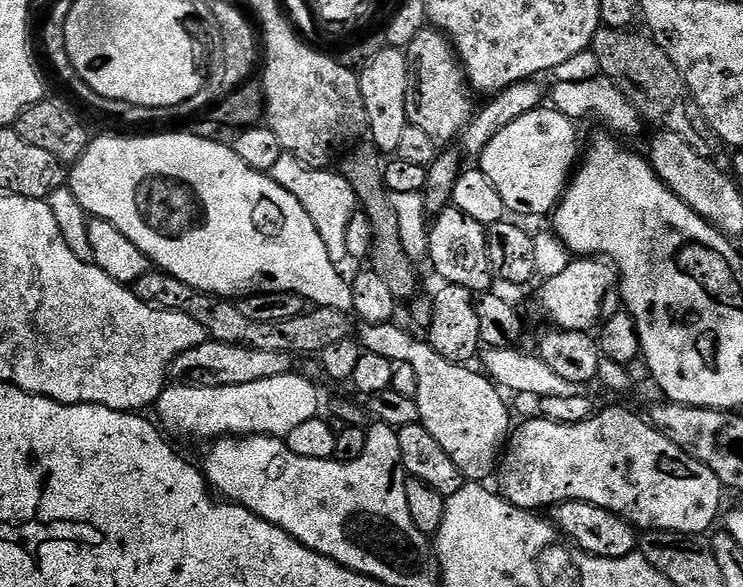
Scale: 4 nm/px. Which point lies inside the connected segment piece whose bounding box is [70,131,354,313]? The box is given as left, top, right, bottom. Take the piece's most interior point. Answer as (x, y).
(196, 210)

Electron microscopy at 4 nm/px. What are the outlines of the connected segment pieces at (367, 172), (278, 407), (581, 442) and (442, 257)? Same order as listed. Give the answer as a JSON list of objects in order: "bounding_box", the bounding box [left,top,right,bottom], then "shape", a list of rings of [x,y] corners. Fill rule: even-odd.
[{"bounding_box":[338,142,418,300],"shape":[[[362,142],[355,145],[341,159],[342,164],[338,166],[338,170],[352,184],[361,211],[364,211],[367,218],[373,223],[374,246],[370,257],[371,271],[378,274],[386,282],[397,300],[410,297],[413,299],[417,295],[415,292],[418,288],[417,267],[406,254],[404,244],[402,244],[400,219],[393,204],[393,196],[386,186],[385,166],[387,161],[385,153],[381,152],[375,144]]]},{"bounding_box":[154,375,321,442],"shape":[[[296,375],[262,378],[262,382],[217,388],[199,388],[193,384],[176,382],[165,387],[164,393],[156,399],[154,411],[160,415],[159,423],[169,433],[181,432],[196,440],[212,442],[230,436],[286,438],[290,430],[294,430],[297,420],[309,420],[321,411],[320,396],[315,386],[306,377]]]},{"bounding_box":[498,408,722,534],"shape":[[[604,408],[593,411],[590,418],[586,418],[577,424],[563,424],[562,422],[554,422],[543,418],[535,418],[536,420],[528,420],[525,424],[518,423],[515,425],[514,431],[508,436],[506,447],[502,452],[502,459],[498,464],[498,478],[500,476],[499,495],[505,500],[509,500],[516,508],[525,510],[545,510],[551,509],[558,504],[565,504],[567,500],[584,500],[587,504],[594,506],[602,506],[606,510],[610,510],[614,514],[618,514],[629,524],[640,530],[651,530],[653,532],[682,532],[685,534],[704,534],[707,528],[717,520],[721,515],[720,512],[720,493],[722,487],[719,479],[715,476],[713,470],[708,469],[702,462],[696,461],[688,453],[684,453],[680,447],[672,442],[668,437],[664,437],[658,429],[653,428],[647,419],[642,415],[635,416],[628,408]]]},{"bounding_box":[427,206,494,294],"shape":[[[451,206],[444,208],[435,217],[434,223],[428,229],[428,253],[427,259],[432,260],[432,268],[441,276],[444,284],[453,284],[462,286],[474,294],[484,294],[489,291],[488,288],[494,284],[492,267],[490,266],[490,250],[488,249],[488,229],[482,222],[474,222],[467,214],[462,214],[462,210]]]}]

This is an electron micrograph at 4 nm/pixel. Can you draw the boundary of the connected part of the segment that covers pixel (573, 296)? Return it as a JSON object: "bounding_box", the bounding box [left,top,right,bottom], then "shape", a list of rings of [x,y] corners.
{"bounding_box":[540,258,618,333],"shape":[[[572,258],[569,259],[566,270],[562,274],[554,274],[543,281],[540,288],[540,308],[553,321],[555,327],[565,328],[571,332],[591,333],[605,319],[604,303],[608,300],[608,295],[613,295],[614,281],[618,273],[611,263],[604,258]]]}

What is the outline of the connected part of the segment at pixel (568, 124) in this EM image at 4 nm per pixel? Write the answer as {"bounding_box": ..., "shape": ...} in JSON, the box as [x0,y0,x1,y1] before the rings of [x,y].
{"bounding_box":[478,106,582,217],"shape":[[[541,106],[522,114],[522,118],[514,118],[510,126],[498,130],[498,134],[494,134],[480,151],[478,167],[490,182],[494,182],[494,190],[502,194],[504,207],[513,217],[547,217],[555,213],[582,152],[576,128],[566,114],[551,106]]]}

